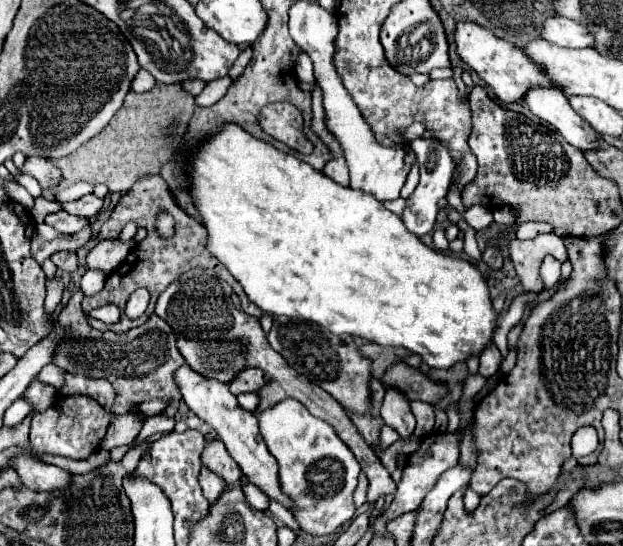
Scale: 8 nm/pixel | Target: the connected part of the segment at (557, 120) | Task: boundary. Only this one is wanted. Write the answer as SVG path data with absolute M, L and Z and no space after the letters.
M530 89L524 105L540 119L550 123L570 145L582 153L598 151L602 135L592 129L588 121L578 117L568 99L558 89Z

